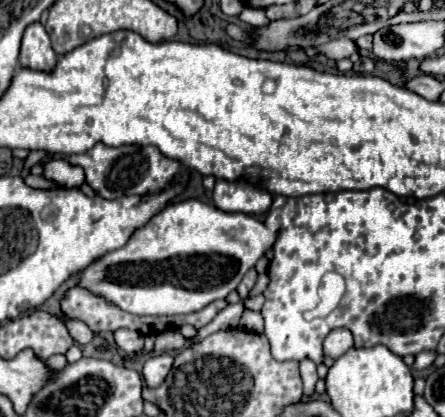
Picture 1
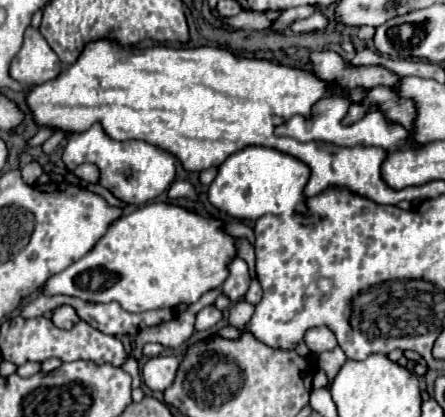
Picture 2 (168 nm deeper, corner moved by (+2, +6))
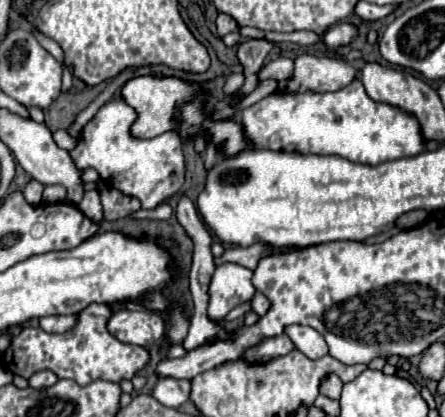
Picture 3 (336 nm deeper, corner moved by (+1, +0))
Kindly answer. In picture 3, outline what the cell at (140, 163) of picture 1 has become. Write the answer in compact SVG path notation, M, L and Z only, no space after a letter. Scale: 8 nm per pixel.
M115 94L83 128L77 146L69 152L77 168L95 168L107 186L117 188L125 196L133 196L145 210L159 206L173 196L185 180L185 162L181 138L177 132L165 132L151 140L135 140L129 132L135 120L135 110Z

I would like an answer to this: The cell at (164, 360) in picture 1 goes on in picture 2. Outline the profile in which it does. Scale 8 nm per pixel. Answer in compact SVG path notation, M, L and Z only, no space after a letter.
M162 354L162 356L150 358L144 364L142 378L144 378L146 386L152 392L164 392L166 388L172 386L174 374L178 372L178 366L180 366L180 358L178 356L166 356L166 354Z

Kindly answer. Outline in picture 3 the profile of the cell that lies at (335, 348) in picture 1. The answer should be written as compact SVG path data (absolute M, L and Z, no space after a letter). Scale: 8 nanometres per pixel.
M293 324L293 326L289 326L285 330L285 334L293 340L293 344L295 344L297 350L301 350L305 356L309 356L313 360L323 358L323 356L329 354L327 342L323 340L323 336L315 328Z

